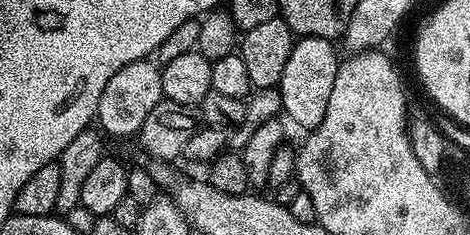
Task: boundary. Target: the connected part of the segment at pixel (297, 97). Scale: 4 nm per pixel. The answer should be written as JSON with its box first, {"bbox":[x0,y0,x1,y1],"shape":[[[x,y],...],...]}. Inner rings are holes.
{"bbox":[279,36,339,132],"shape":[[[301,36],[294,41],[291,56],[287,56],[287,68],[283,68],[283,76],[279,87],[281,109],[284,117],[302,126],[305,132],[314,130],[323,124],[323,116],[327,116],[327,103],[331,100],[331,88],[335,88],[335,76],[339,65],[337,50],[328,38]]]}

